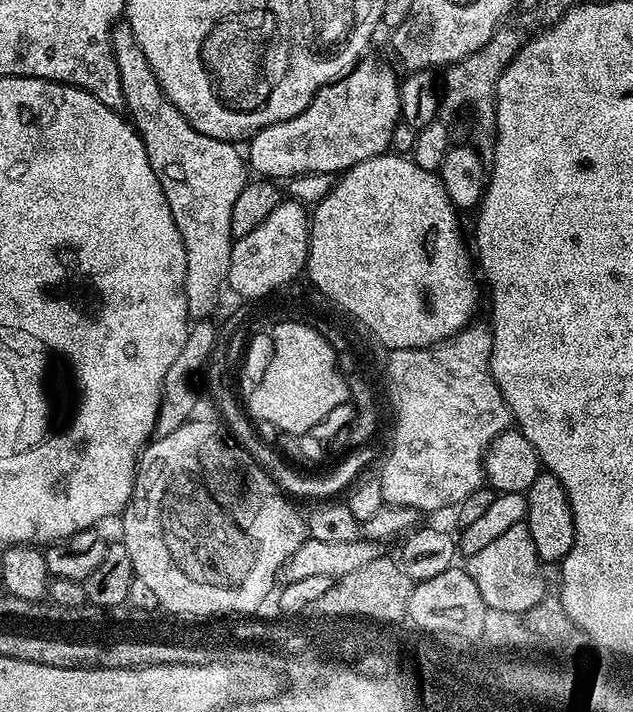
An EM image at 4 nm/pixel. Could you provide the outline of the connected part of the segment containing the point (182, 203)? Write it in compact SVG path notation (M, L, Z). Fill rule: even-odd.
M116 22L112 26L112 49L114 62L118 62L118 82L122 82L124 108L127 119L134 129L135 135L142 138L146 146L146 158L150 158L150 166L162 186L162 194L166 194L166 202L170 206L170 214L174 218L174 226L180 235L180 246L186 250L186 278L184 293L188 303L188 315L193 321L211 317L216 303L220 300L220 291L225 291L230 270L230 254L234 237L230 230L230 213L234 211L234 201L242 194L245 184L250 179L250 169L235 143L231 140L210 138L210 134L202 134L186 122L182 110L166 98L162 86L158 86L158 78L154 78L154 70L150 70L150 62L146 62L146 54L142 54L142 46L138 46L138 38L134 38L134 30L126 22Z

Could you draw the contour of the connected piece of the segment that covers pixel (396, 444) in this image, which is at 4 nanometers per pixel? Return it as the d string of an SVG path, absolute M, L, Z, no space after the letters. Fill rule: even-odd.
M473 322L467 328L456 332L447 340L441 340L439 344L433 344L430 348L397 348L391 353L388 360L388 375L386 376L387 385L396 384L397 399L399 401L400 413L394 419L396 433L392 436L392 453L384 460L384 469L379 469L379 475L384 495L384 504L394 506L410 506L416 508L422 514L436 512L439 508L451 509L453 506L461 504L466 497L474 494L478 489L485 487L486 477L484 474L484 456L488 452L488 447L498 438L498 434L509 431L513 427L512 411L506 406L506 398L498 390L498 386L492 377L492 371L488 363L492 353L492 329L479 322Z

